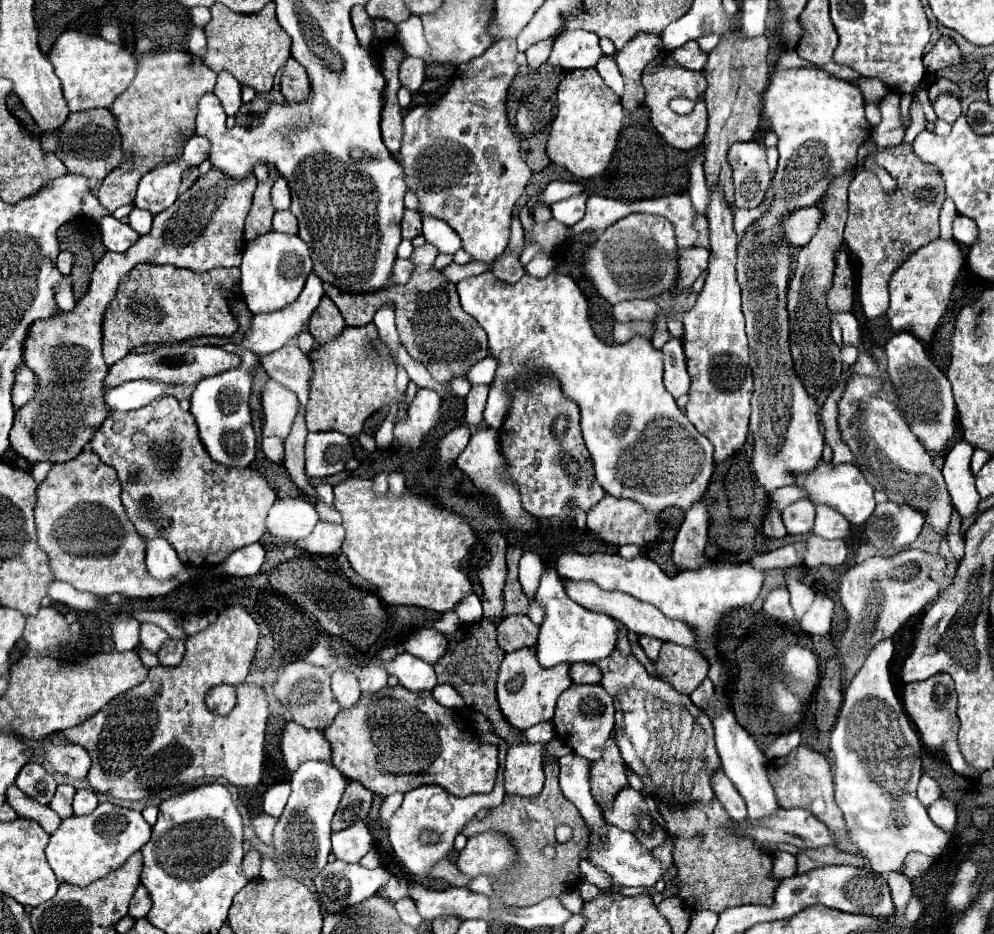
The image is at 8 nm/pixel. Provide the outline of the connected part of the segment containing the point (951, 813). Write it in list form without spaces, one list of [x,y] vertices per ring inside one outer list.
[[[945,797],[937,799],[933,805],[927,807],[929,817],[933,819],[935,825],[939,825],[941,829],[953,833],[955,831],[955,821],[957,821],[957,813],[955,813],[955,805],[951,801],[947,801]]]

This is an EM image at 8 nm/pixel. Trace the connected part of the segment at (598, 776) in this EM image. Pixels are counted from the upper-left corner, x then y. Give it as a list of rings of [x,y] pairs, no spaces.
[[[609,739],[605,743],[603,757],[591,763],[591,793],[599,805],[611,803],[615,793],[625,785],[625,761],[621,759],[615,741]]]

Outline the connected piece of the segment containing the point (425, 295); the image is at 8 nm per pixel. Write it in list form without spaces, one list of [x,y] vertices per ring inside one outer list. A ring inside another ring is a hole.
[[[425,243],[423,247],[413,249],[411,261],[417,265],[409,283],[391,287],[383,291],[387,301],[395,303],[395,325],[399,331],[401,345],[407,353],[421,361],[433,375],[435,381],[447,385],[447,381],[455,375],[463,375],[475,365],[477,361],[487,357],[487,335],[479,327],[479,323],[467,315],[459,305],[457,289],[451,281],[447,281],[441,271],[433,269],[433,261],[437,257],[437,247]],[[453,321],[461,329],[453,329]]]

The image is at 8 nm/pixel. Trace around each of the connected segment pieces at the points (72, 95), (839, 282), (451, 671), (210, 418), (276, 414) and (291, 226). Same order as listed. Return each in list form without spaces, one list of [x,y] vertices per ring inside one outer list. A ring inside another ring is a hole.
[[[65,31],[57,37],[47,59],[55,67],[57,77],[61,79],[63,97],[69,111],[85,111],[95,107],[111,107],[117,95],[121,95],[135,77],[137,59],[121,45],[109,43],[103,37],[87,35],[81,31]]]
[[[845,247],[839,249],[837,253],[837,269],[833,277],[833,287],[827,293],[827,305],[831,313],[843,313],[843,311],[853,311],[855,303],[855,283],[853,283],[853,273],[849,267],[849,257]]]
[[[481,619],[479,623],[473,625],[461,625],[455,633],[447,635],[449,641],[449,649],[447,655],[435,663],[435,673],[437,673],[437,681],[439,683],[449,683],[457,689],[457,693],[463,697],[463,701],[467,703],[467,707],[471,707],[473,711],[481,713],[493,727],[493,733],[497,737],[501,737],[507,747],[519,745],[519,743],[527,743],[525,737],[521,735],[521,731],[517,731],[515,727],[511,727],[497,703],[497,695],[495,695],[495,683],[497,683],[497,673],[499,673],[499,665],[505,657],[505,651],[497,645],[497,633],[495,633],[495,625],[491,625],[487,619]],[[445,659],[451,659],[445,665]]]
[[[243,353],[239,367],[201,379],[191,395],[191,415],[195,417],[199,437],[211,455],[211,459],[231,465],[231,467],[249,467],[255,459],[255,431],[251,427],[249,395],[253,385],[253,371],[259,365],[259,357],[253,353]]]
[[[269,379],[265,385],[265,417],[273,419],[273,429],[263,429],[263,435],[285,439],[297,413],[297,397],[277,381]]]
[[[275,211],[273,229],[281,233],[297,233],[297,219],[291,211]]]

